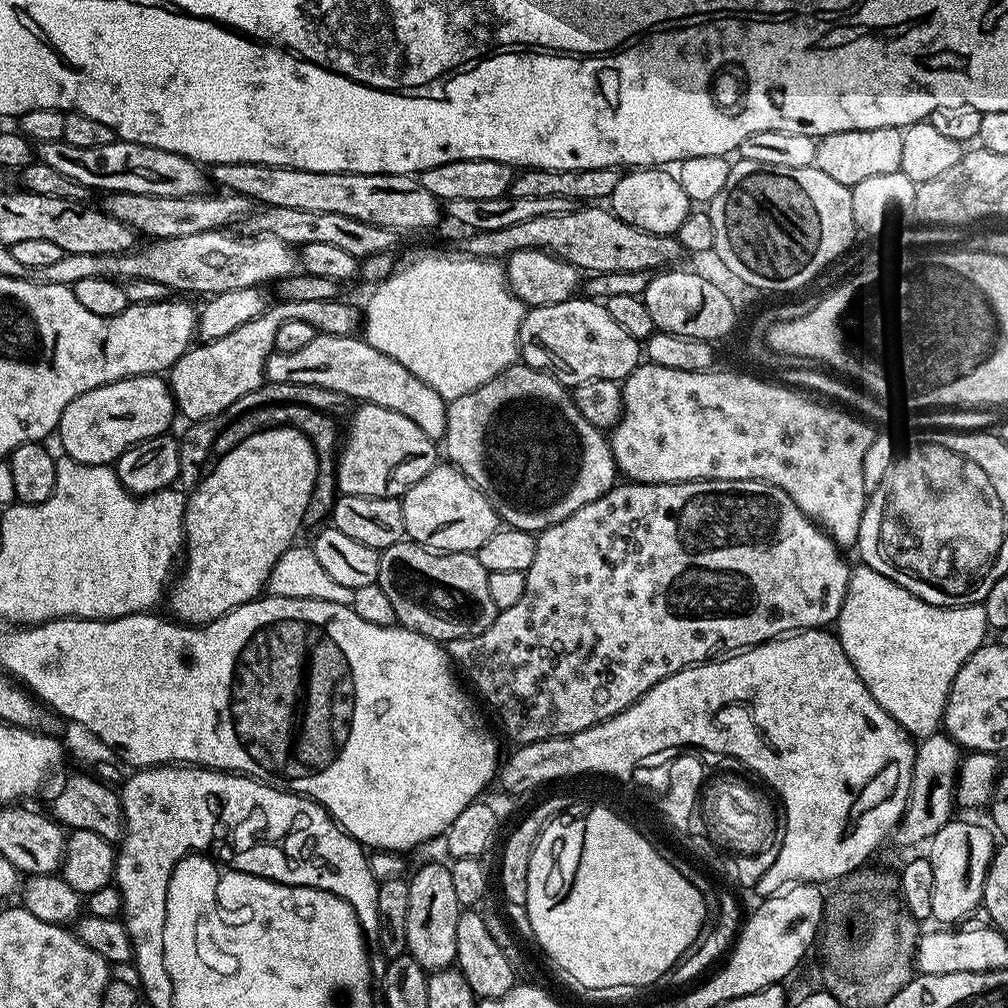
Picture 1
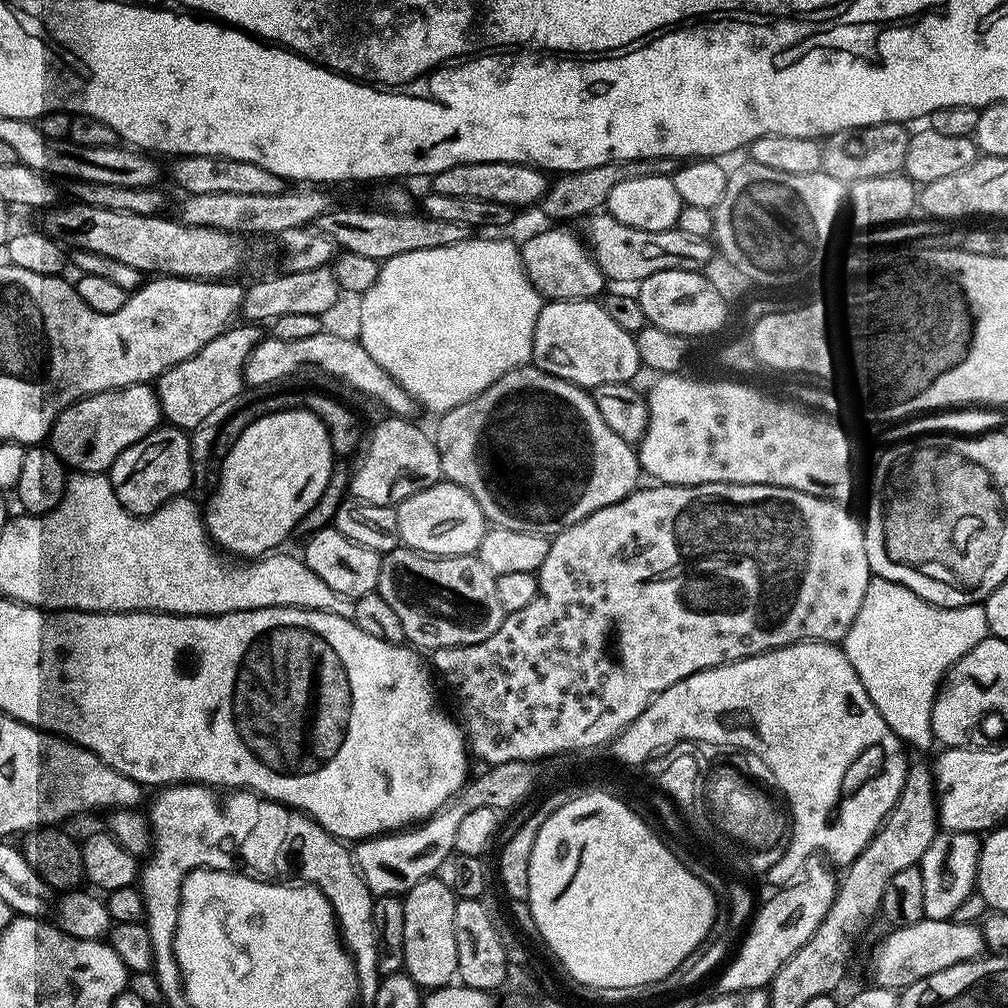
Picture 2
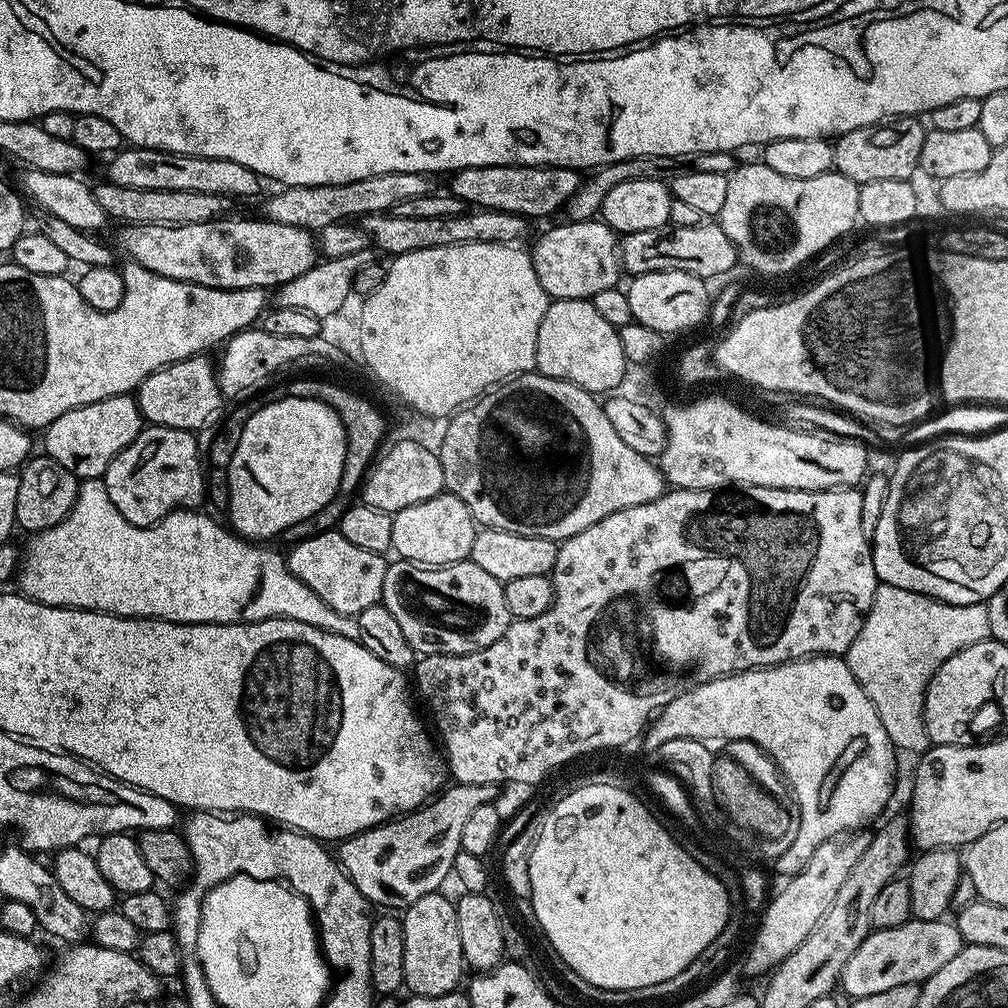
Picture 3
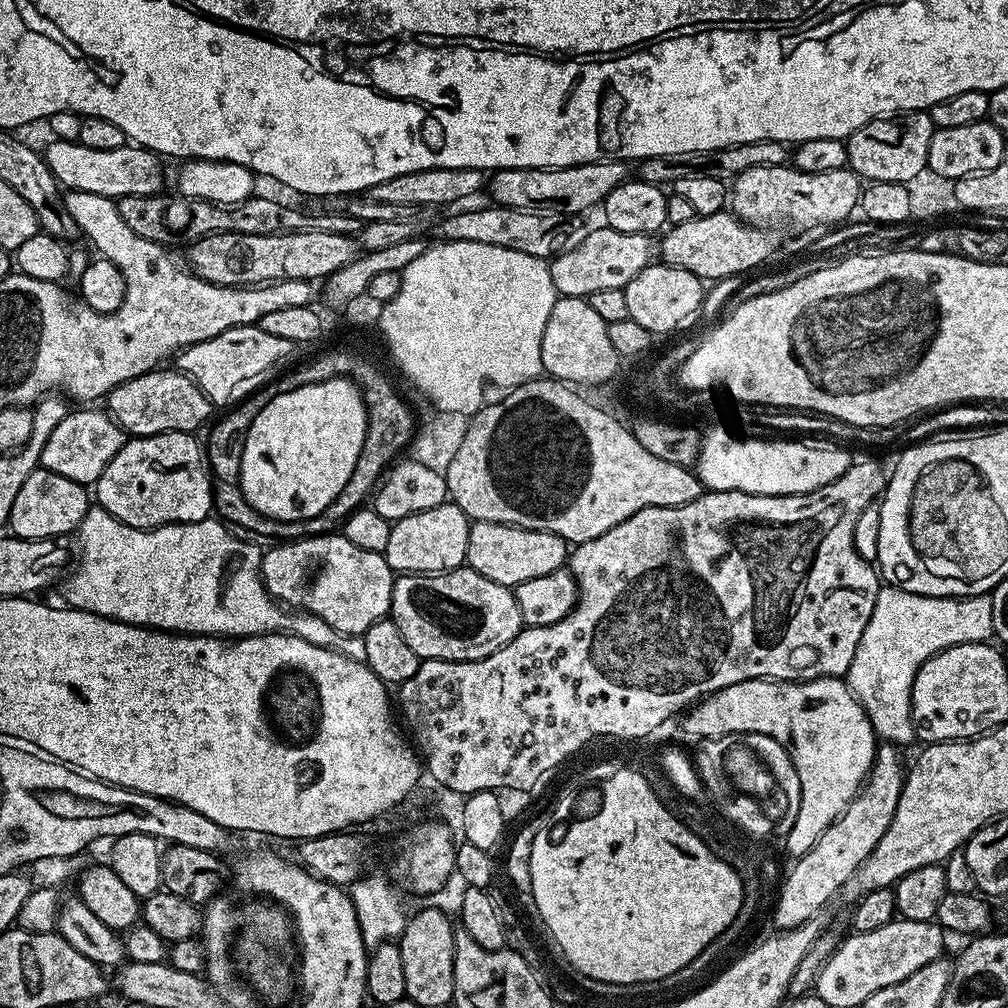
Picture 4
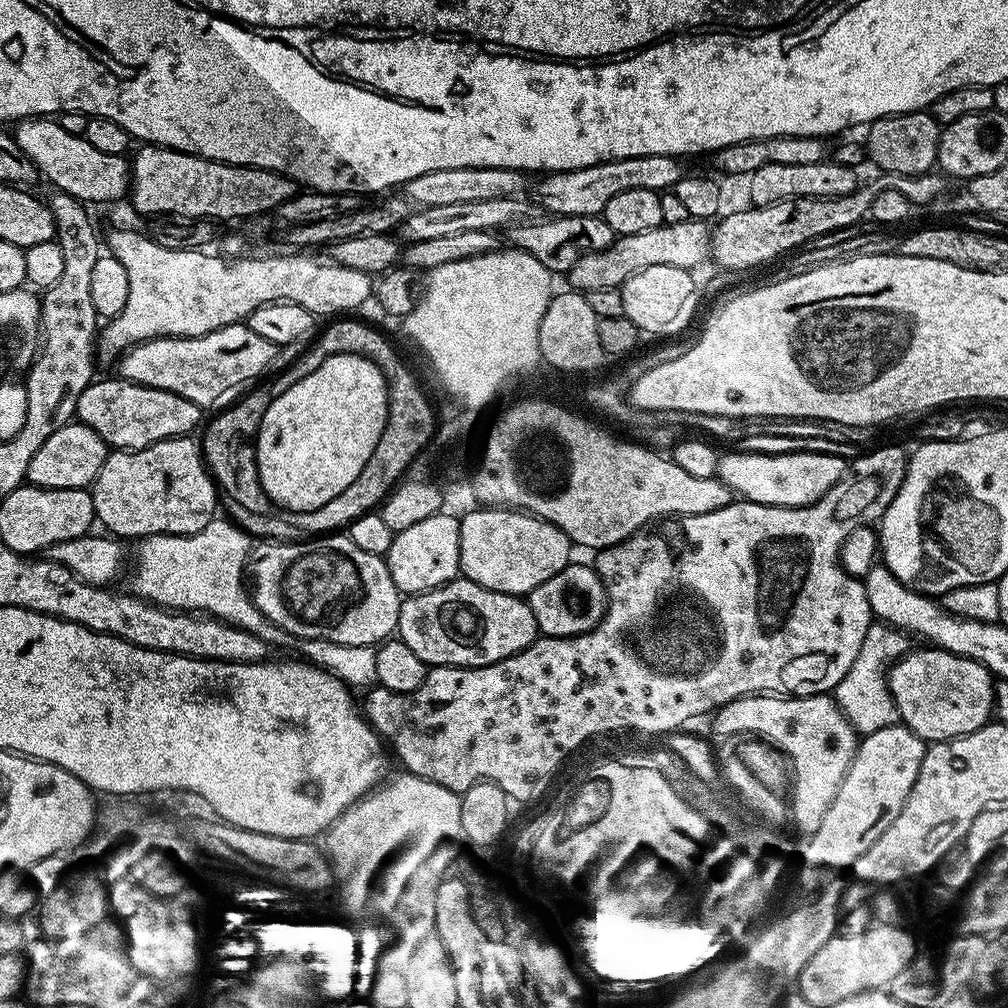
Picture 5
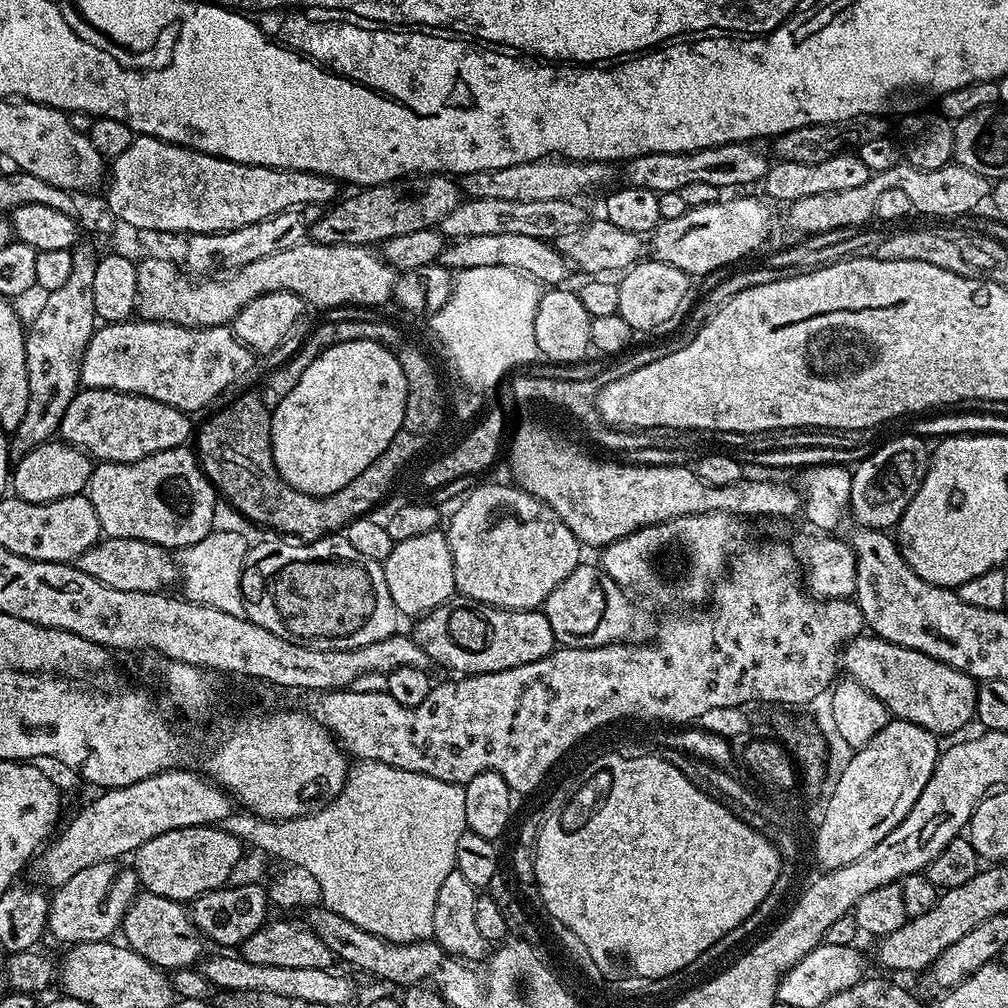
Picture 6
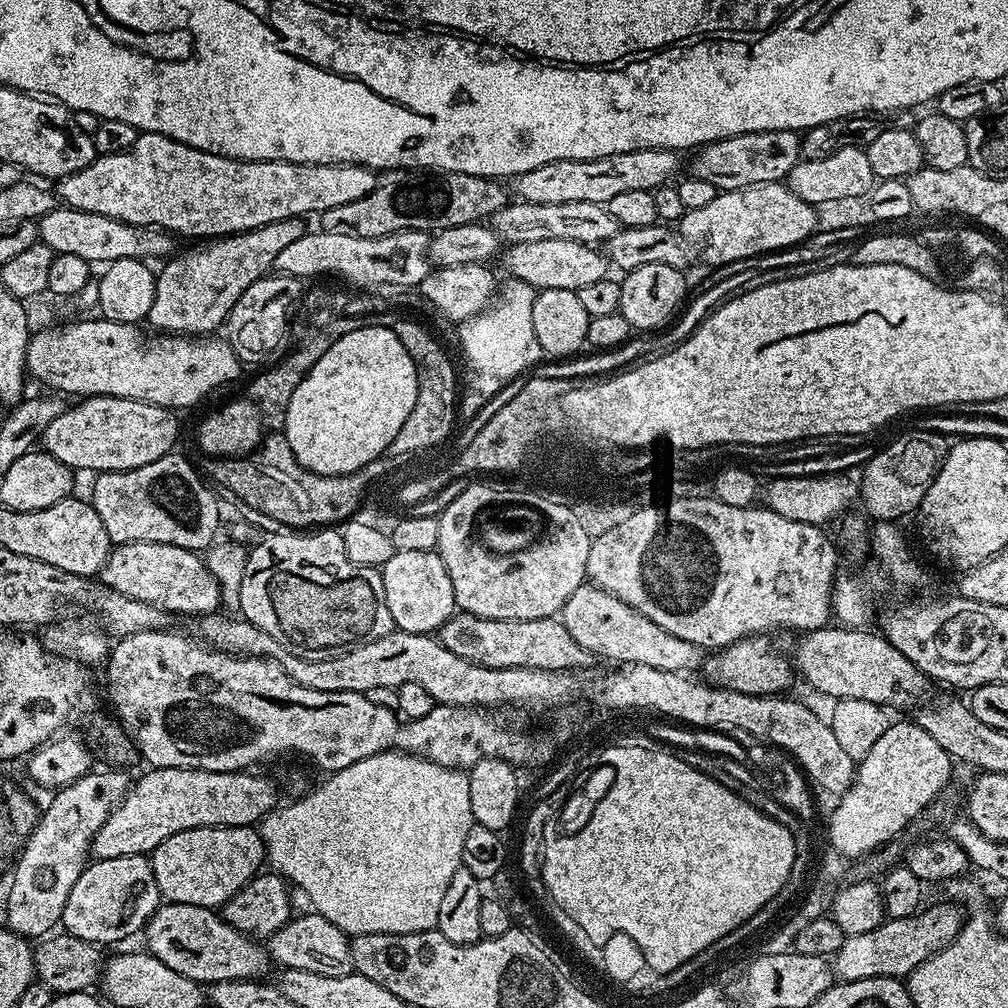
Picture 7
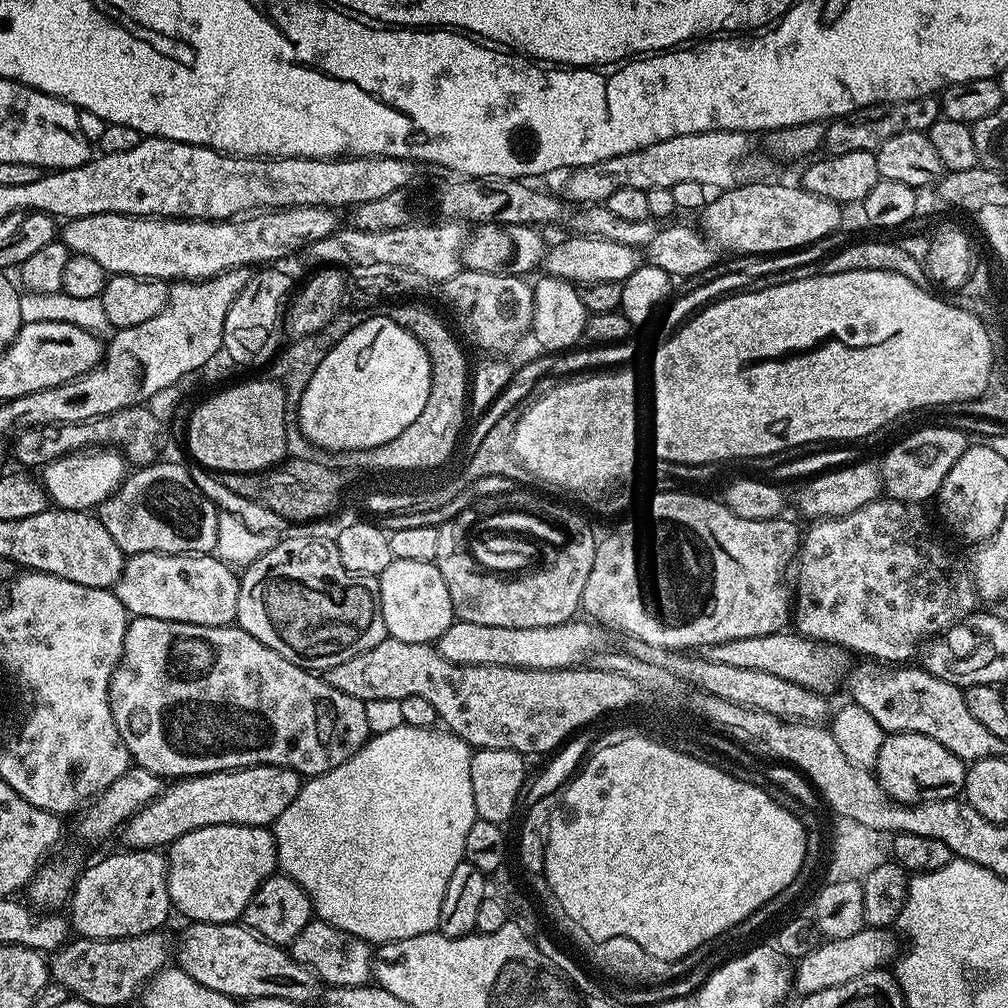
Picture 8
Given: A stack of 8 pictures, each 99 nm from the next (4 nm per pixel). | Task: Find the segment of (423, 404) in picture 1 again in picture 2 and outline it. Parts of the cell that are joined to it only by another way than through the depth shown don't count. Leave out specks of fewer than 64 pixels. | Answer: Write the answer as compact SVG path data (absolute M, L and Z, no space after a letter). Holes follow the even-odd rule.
M322 330L318 334L310 334L310 338L298 338L295 342L282 342L282 338L274 338L269 335L267 338L261 338L258 346L254 346L254 350L250 350L250 358L246 358L244 363L244 382L249 389L264 388L267 384L272 384L275 380L284 380L287 376L292 376L295 372L300 372L309 364L309 369L317 372L325 372L332 374L335 378L340 378L348 383L349 389L361 392L364 396L373 396L378 403L384 408L389 408L391 415L396 418L412 418L418 411L418 403L410 393L402 388L393 377L390 376L382 368L378 366L374 359L370 358L366 350L360 345L359 339L347 340L342 338L335 331L328 332Z

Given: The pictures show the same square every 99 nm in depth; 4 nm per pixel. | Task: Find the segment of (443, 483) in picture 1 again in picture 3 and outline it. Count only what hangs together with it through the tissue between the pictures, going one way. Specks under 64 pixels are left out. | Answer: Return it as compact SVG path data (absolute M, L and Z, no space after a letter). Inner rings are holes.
M445 490L434 498L426 498L426 502L406 506L406 510L394 513L392 521L394 534L391 551L396 552L395 555L401 560L410 560L413 564L425 566L439 566L467 560L472 555L478 525L466 502L462 502L462 498L458 498L453 492Z

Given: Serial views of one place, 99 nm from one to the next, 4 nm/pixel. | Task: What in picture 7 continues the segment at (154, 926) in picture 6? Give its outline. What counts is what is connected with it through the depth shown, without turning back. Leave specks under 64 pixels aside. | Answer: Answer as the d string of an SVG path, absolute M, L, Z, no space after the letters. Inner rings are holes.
M161 903L142 929L147 951L178 974L207 986L227 980L259 981L270 969L268 953L255 939L234 930L213 909Z

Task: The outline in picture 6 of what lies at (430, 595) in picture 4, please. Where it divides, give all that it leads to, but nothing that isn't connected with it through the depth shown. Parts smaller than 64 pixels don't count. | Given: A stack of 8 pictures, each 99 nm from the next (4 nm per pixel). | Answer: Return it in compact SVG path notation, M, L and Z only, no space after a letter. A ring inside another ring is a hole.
M459 594L453 595L452 599L447 600L442 606L438 606L434 610L424 613L415 621L416 624L410 629L410 635L416 641L433 665L441 664L444 668L453 668L453 673L456 674L486 674L487 672L497 672L498 670L510 670L514 666L526 666L528 662L538 662L540 658L546 658L557 647L556 639L554 638L554 630L550 630L550 622L546 622L543 611L533 610L531 612L515 612L509 608L495 608L489 604L483 604L477 600L472 600L468 596L461 596Z

